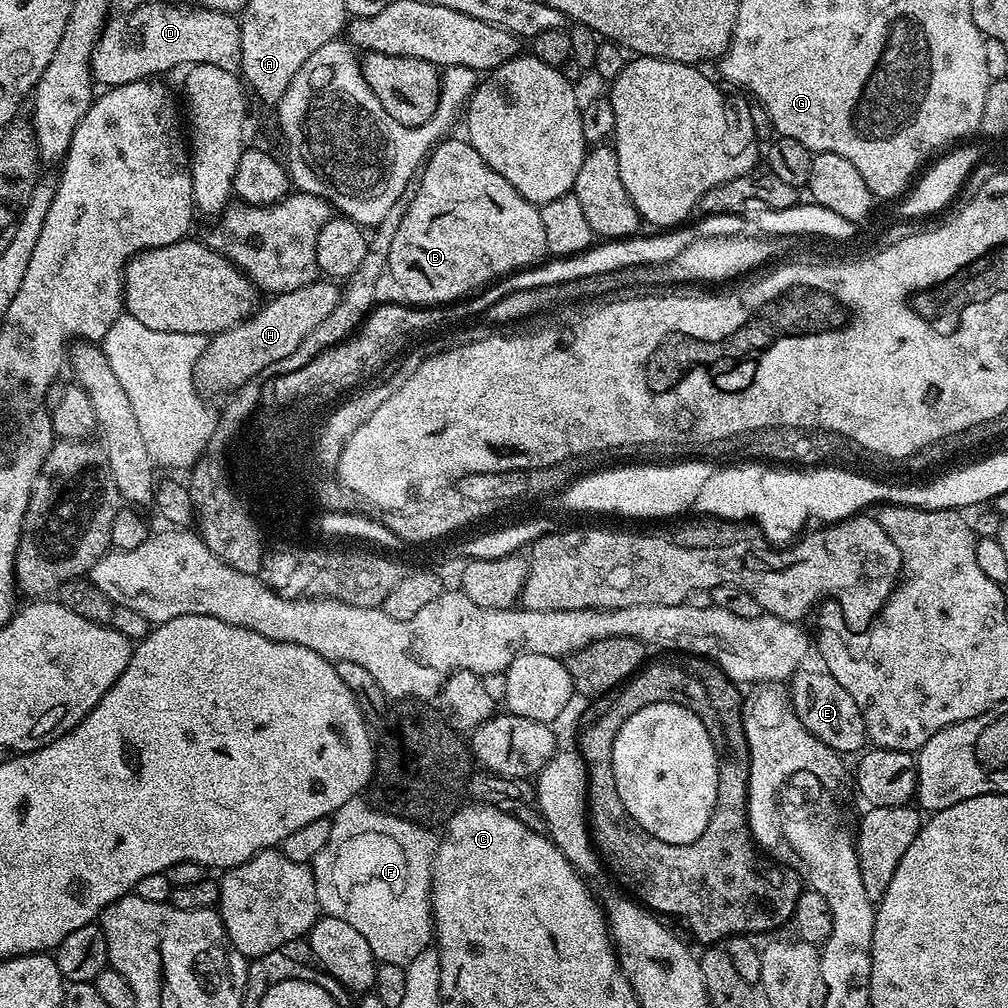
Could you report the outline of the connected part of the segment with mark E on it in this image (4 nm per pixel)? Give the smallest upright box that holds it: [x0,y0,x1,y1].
[790,670,869,754]

